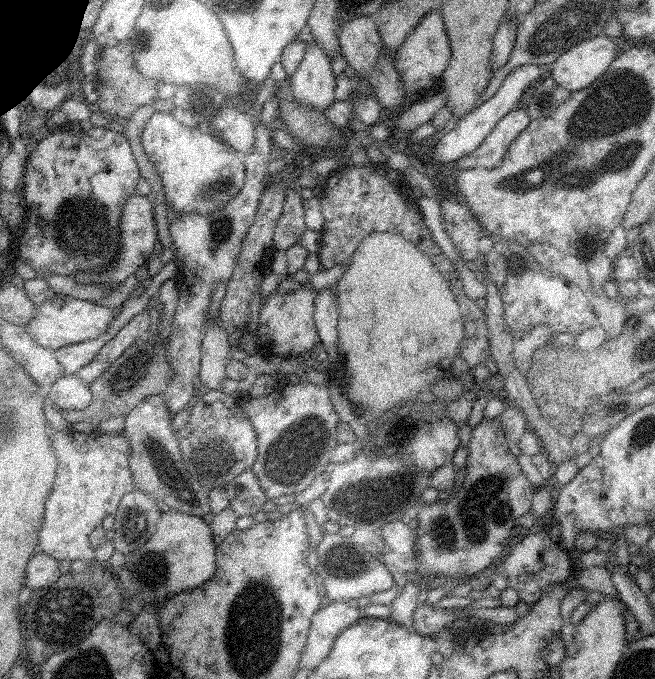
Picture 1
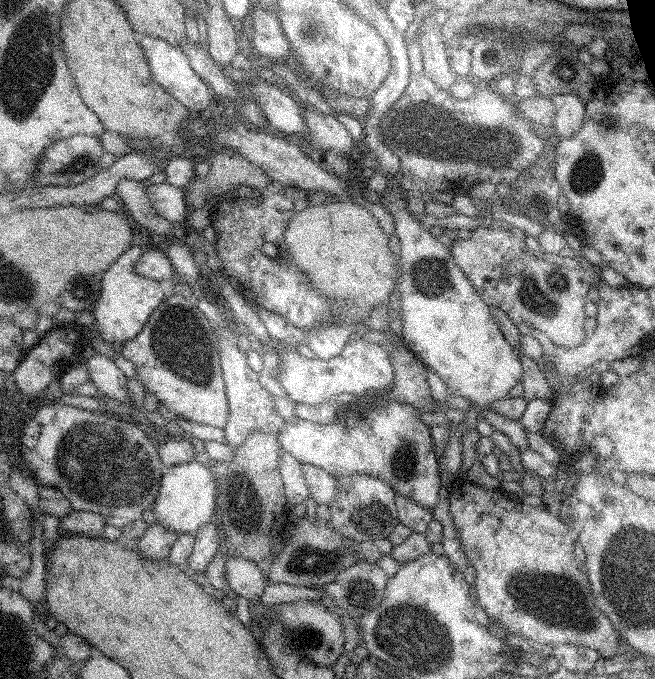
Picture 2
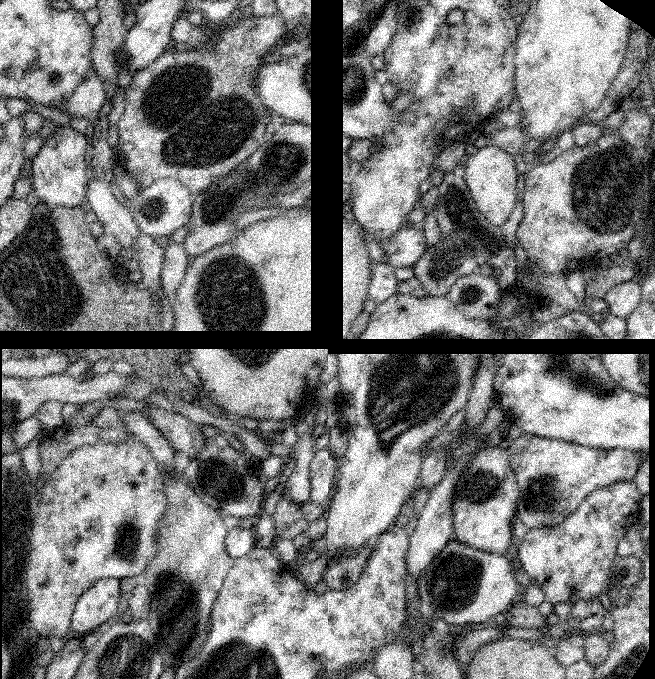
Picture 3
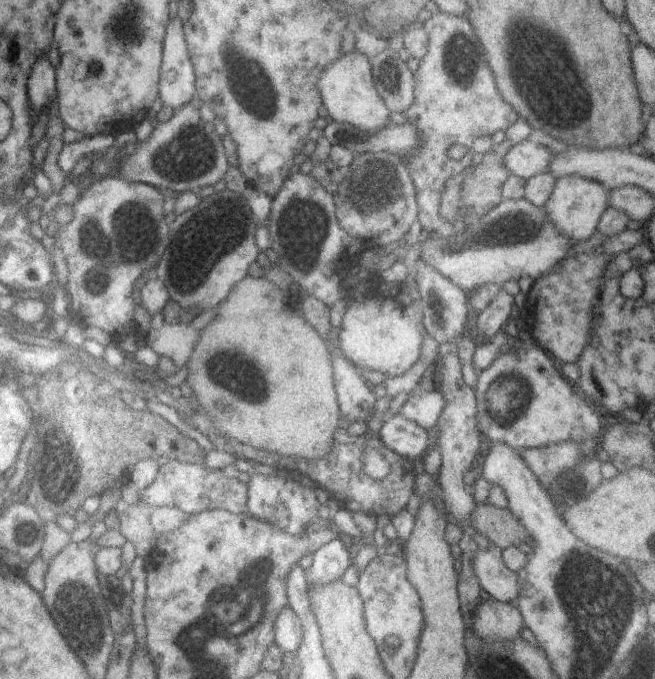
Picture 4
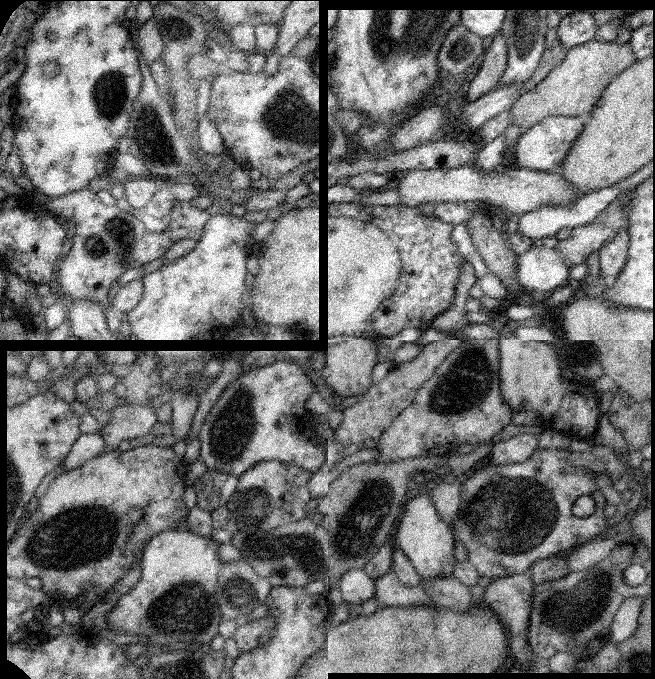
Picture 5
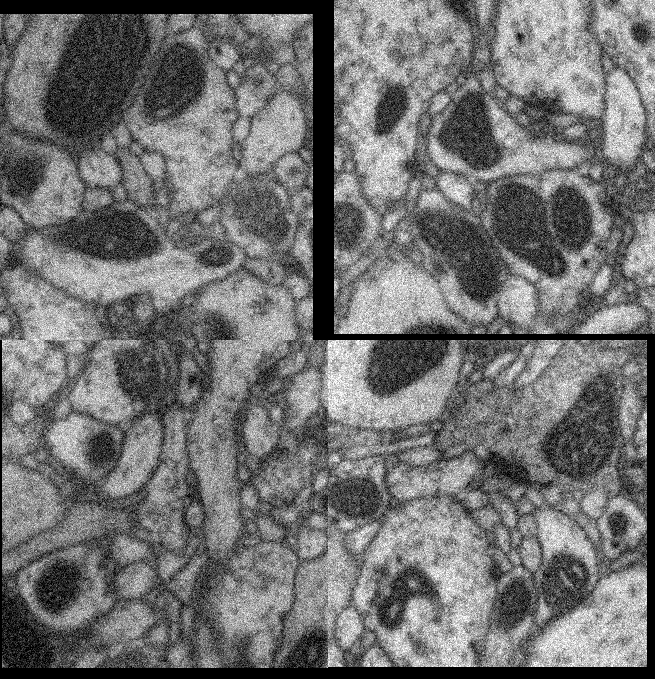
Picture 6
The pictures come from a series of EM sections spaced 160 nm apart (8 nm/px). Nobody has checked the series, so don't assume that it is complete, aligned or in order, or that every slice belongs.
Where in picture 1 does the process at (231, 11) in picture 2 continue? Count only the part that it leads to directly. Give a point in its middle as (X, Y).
(471, 132)

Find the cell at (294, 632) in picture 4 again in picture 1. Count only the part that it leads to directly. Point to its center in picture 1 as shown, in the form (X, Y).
(488, 155)

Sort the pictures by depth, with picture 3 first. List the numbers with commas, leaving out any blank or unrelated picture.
3, 6, 4, 1, 5, 2

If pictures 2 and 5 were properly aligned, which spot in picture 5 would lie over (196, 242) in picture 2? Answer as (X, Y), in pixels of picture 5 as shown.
(477, 289)

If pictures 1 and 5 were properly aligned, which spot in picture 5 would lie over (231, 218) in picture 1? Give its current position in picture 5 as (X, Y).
(471, 376)

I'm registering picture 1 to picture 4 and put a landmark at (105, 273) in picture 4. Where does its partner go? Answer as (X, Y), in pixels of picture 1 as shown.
(481, 513)

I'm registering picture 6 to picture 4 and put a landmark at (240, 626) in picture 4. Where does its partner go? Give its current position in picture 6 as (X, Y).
(405, 614)

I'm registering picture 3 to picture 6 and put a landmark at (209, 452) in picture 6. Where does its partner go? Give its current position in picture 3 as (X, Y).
(354, 522)

